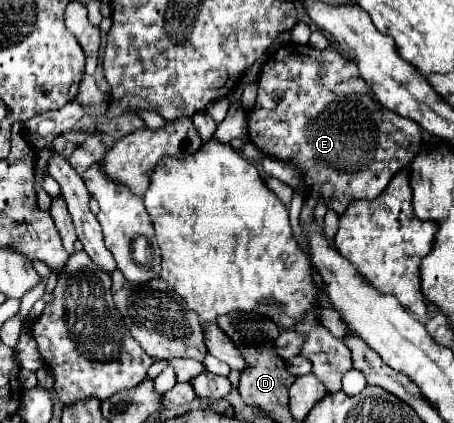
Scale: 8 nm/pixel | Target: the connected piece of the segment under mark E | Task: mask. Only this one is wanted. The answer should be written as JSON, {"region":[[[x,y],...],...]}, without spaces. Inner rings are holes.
{"region":[[[294,42],[290,44],[284,44],[280,46],[270,58],[268,62],[262,66],[260,70],[260,76],[258,76],[258,98],[256,98],[256,106],[254,110],[248,114],[248,130],[250,130],[250,140],[256,148],[260,148],[264,152],[264,156],[272,156],[272,158],[280,158],[280,160],[286,160],[290,162],[292,166],[296,166],[300,172],[302,172],[302,178],[304,178],[304,184],[308,188],[308,196],[310,198],[322,198],[326,200],[328,208],[332,208],[338,216],[344,214],[344,210],[348,208],[350,202],[354,200],[374,200],[386,186],[388,182],[392,180],[392,176],[400,170],[406,170],[408,164],[412,162],[412,158],[420,152],[420,146],[422,146],[422,130],[420,126],[414,122],[414,120],[408,120],[408,118],[402,118],[398,114],[394,114],[392,110],[386,110],[376,98],[374,98],[374,92],[370,90],[370,86],[360,78],[360,72],[358,72],[358,66],[346,58],[338,48],[334,46],[328,46],[324,50],[318,50],[318,48],[312,48],[312,46],[296,46]]]}

